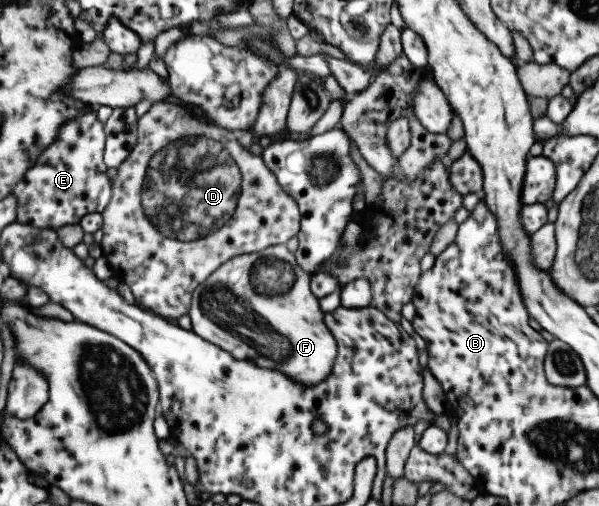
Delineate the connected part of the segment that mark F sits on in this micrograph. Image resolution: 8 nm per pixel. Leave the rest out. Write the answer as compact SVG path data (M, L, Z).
M285 244L233 256L194 289L186 312L190 318L190 331L229 352L235 360L247 360L257 368L281 372L303 388L317 386L329 376L337 354L335 339L325 326L318 298L309 288L310 275L297 266L293 253L287 251Z

